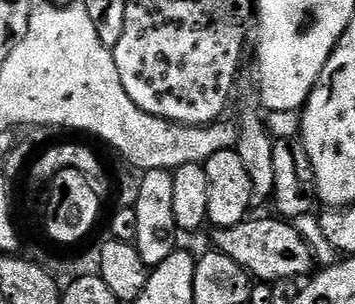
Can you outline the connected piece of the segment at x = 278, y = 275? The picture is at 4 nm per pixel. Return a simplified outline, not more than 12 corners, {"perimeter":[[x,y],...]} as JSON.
{"perimeter":[[278,216],[216,229],[214,249],[263,284],[306,279],[310,244]]}

